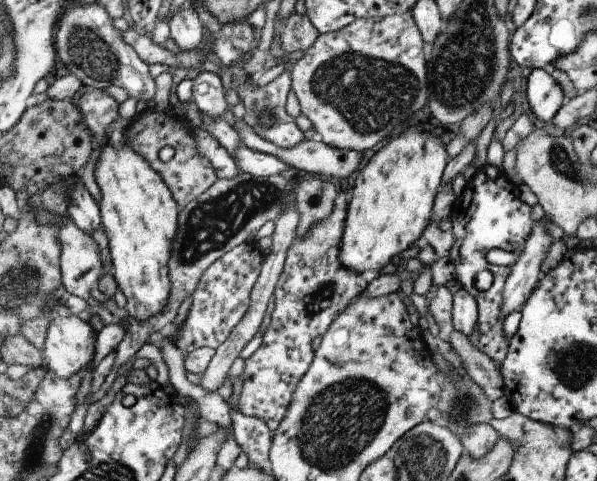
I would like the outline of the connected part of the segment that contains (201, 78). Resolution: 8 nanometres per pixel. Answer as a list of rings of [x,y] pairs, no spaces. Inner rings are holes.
[[[202,71],[193,79],[193,99],[203,115],[223,117],[227,111],[227,99],[221,75]]]

